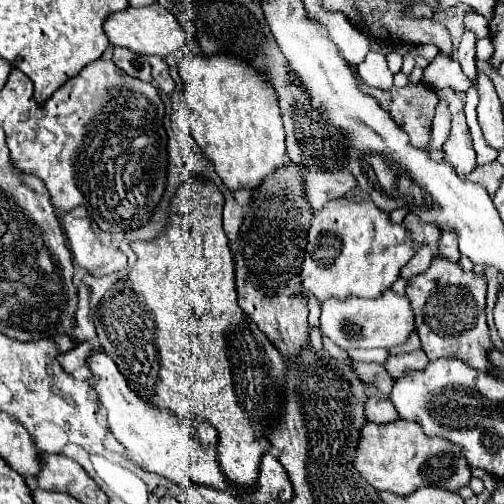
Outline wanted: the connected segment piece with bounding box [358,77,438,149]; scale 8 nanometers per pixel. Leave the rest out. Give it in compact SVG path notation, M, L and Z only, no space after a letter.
M358 77L358 87L362 93L376 97L380 107L394 117L394 121L408 133L410 145L416 149L426 147L430 141L430 125L434 117L434 107L438 103L438 97L432 89L426 89L426 85L406 85L402 89L370 89L364 81Z

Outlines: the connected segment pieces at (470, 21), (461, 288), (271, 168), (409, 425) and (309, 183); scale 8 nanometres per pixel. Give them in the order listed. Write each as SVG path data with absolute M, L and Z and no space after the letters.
M470 9L466 13L464 25L466 25L466 29L472 29L476 33L476 37L488 37L488 19L478 15L474 9Z
M434 257L430 269L410 279L406 285L406 297L410 299L414 311L414 325L420 337L422 349L428 359L458 357L466 365L478 371L488 369L488 359L484 351L492 347L484 305L486 305L486 279L484 275L474 275L472 271L462 271L460 263L442 261Z
M202 55L184 57L180 61L180 77L184 81L182 99L190 107L192 137L200 145L202 155L214 165L214 171L222 179L224 187L232 193L238 189L258 189L258 185L286 161L284 125L276 103L276 93L268 85L268 79L254 73L248 65L242 65L242 61L234 61L234 57Z
M402 419L384 425L366 423L360 431L356 459L352 465L376 491L390 491L394 495L414 493L422 485L456 491L472 477L470 467L458 447L450 445L442 437L426 437L418 423Z
M310 169L304 175L304 191L312 207L312 213L318 213L328 201L344 197L352 189L356 189L356 181L352 173L346 169L338 169L334 173L326 173L322 169Z

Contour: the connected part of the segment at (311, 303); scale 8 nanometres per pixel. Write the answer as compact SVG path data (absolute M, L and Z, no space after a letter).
M306 293L308 295L308 309L309 309L309 316L308 316L308 323L310 327L320 327L319 317L321 314L321 303L314 297L313 295Z

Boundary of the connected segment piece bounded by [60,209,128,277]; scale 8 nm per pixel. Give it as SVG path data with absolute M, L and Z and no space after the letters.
M76 209L74 213L66 213L60 217L64 223L64 233L70 245L70 251L74 255L74 261L84 267L94 277L106 277L116 271L126 271L126 255L122 251L116 251L112 247L112 237L108 233L102 233L90 217L86 217L86 209Z

